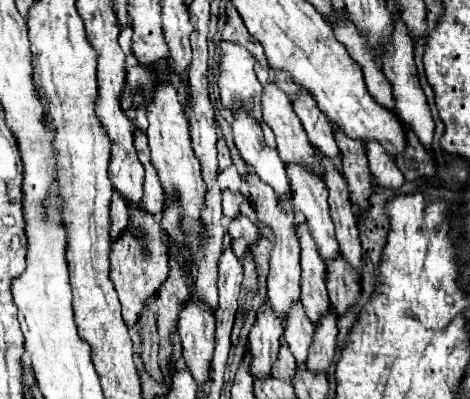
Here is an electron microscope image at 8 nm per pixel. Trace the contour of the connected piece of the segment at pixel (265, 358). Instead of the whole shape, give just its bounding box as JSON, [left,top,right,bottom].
[250,304,284,378]

